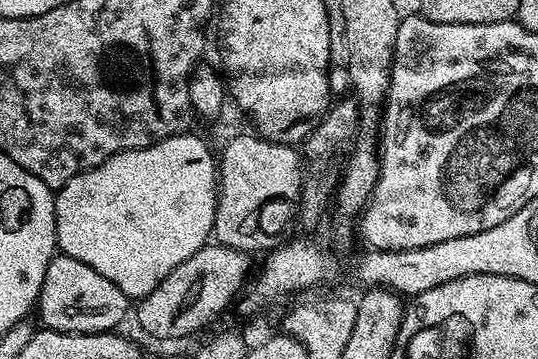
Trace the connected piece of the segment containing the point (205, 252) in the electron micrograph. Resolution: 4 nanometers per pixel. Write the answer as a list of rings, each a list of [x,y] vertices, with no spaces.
[[[208,242],[201,250],[197,250],[197,254],[193,254],[185,262],[181,262],[181,266],[174,268],[150,294],[142,297],[138,301],[139,309],[136,312],[134,309],[133,316],[139,319],[140,326],[149,335],[156,336],[159,340],[179,340],[182,336],[191,336],[194,332],[201,331],[206,324],[213,323],[231,303],[231,307],[236,303],[237,297],[244,291],[252,275],[251,259],[248,253],[240,252],[238,247]]]

